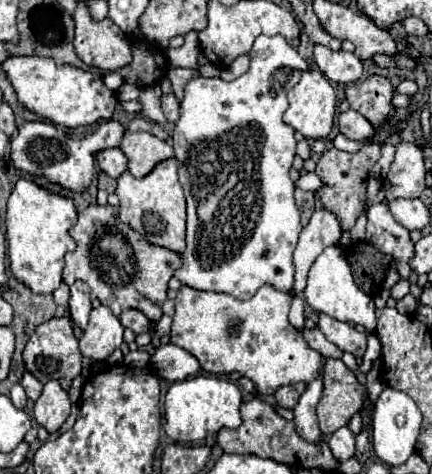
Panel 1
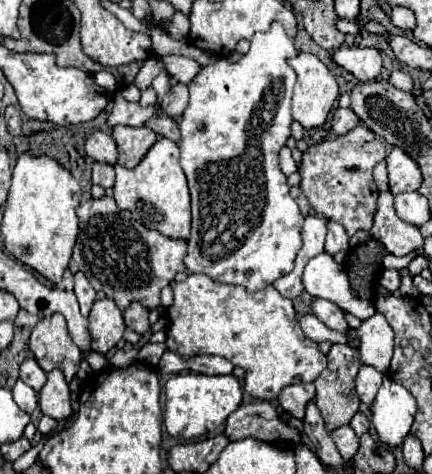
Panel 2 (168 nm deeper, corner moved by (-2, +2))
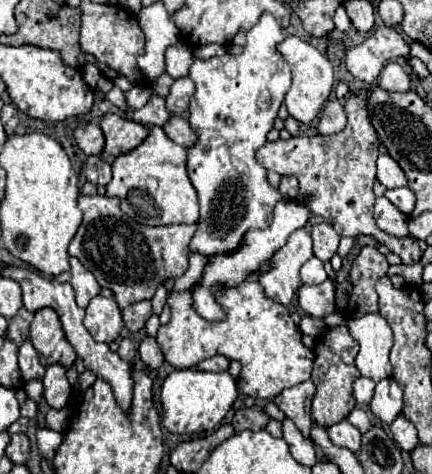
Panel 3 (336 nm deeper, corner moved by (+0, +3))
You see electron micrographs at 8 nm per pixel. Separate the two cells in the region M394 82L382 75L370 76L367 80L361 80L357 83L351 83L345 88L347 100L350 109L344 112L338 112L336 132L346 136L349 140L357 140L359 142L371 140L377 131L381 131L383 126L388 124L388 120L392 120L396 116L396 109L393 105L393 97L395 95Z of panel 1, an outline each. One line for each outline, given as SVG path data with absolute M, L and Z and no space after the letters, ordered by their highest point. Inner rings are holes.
M375 75L345 88L345 100L350 108L360 112L372 124L374 131L381 131L388 120L396 116L397 107L392 102L395 95L393 84L387 77Z
M350 108L344 112L338 112L339 117L337 121L336 132L346 136L349 140L357 140L359 142L371 140L377 131L360 112L356 112Z

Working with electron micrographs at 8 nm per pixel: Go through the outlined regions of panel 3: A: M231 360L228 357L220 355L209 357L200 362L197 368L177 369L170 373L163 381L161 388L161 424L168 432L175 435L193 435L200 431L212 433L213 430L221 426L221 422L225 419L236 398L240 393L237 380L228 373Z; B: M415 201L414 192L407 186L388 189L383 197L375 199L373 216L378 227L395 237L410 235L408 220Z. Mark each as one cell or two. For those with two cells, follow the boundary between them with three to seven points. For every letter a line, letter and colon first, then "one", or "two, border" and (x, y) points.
A: two, border (196, 368), (209, 371), (227, 371)
B: two, border (384, 196), (396, 206), (408, 216)

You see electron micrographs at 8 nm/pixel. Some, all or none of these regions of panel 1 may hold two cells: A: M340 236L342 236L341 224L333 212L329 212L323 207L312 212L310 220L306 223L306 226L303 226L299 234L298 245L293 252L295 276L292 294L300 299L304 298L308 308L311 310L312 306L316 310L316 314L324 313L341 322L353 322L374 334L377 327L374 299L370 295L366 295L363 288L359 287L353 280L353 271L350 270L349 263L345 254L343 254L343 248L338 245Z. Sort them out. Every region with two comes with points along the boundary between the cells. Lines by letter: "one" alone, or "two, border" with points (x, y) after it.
A: two, border (337, 245), (328, 245), (310, 264), (305, 287), (302, 291), (304, 297)

